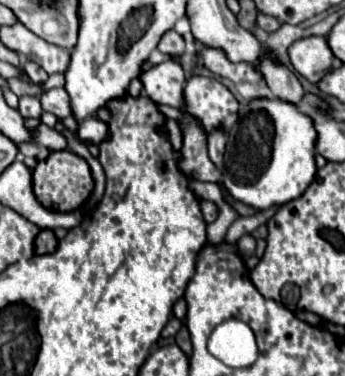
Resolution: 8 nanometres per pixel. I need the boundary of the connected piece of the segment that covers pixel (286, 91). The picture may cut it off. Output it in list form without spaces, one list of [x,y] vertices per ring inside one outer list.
[[[270,58],[264,60],[262,64],[262,74],[266,76],[268,88],[272,90],[272,94],[284,102],[292,102],[292,104],[300,104],[304,98],[304,90],[300,86],[300,82],[296,80],[296,76],[286,70],[284,66],[272,62]]]

